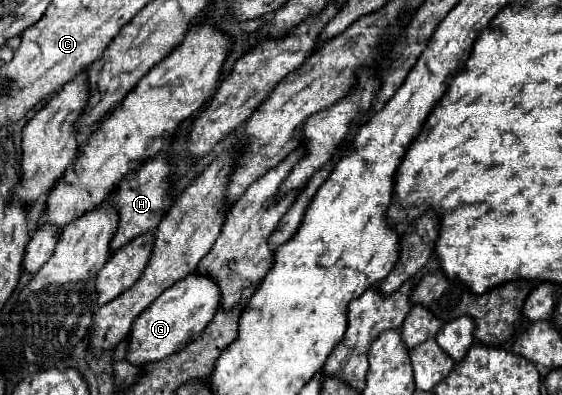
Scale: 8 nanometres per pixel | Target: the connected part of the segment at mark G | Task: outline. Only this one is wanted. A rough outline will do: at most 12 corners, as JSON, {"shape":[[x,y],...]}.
{"shape":[[187,275],[161,293],[129,333],[143,367],[197,339],[219,287]]}

